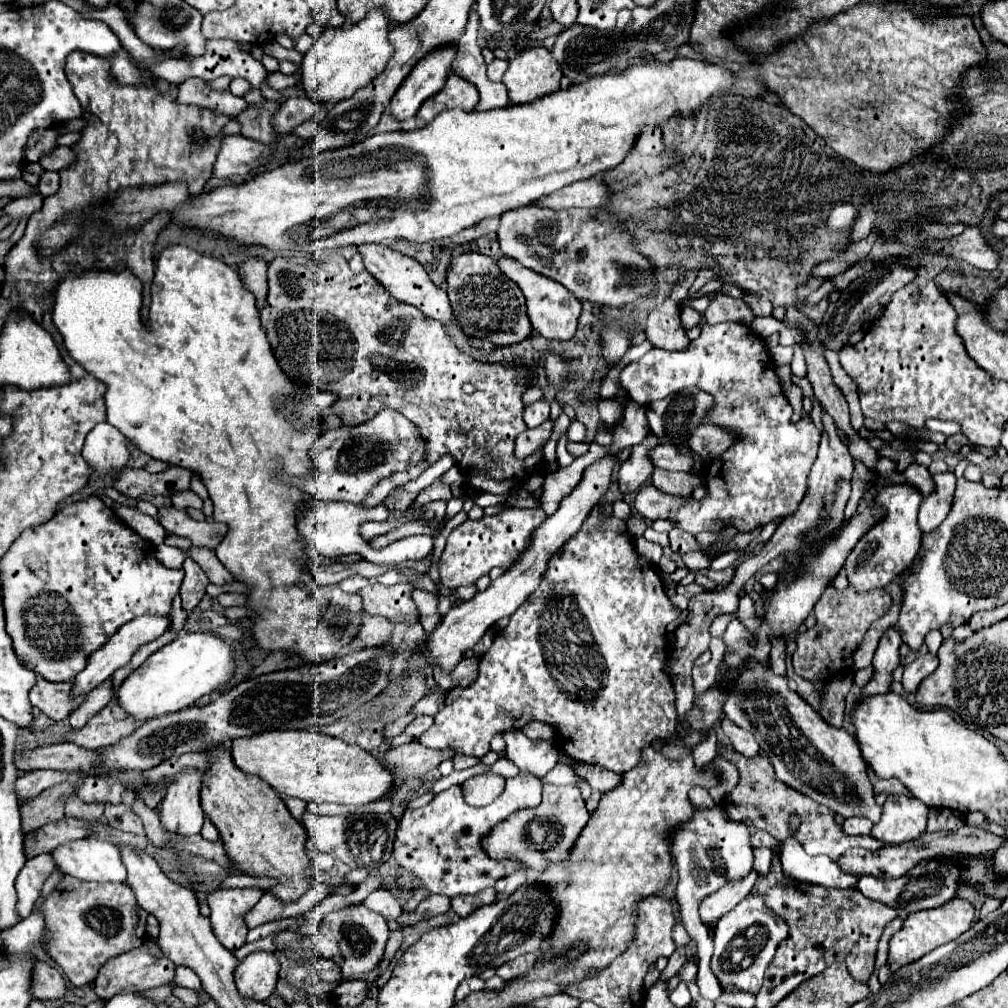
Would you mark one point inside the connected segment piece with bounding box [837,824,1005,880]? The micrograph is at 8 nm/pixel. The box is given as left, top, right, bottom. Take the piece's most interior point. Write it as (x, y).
(890, 862)

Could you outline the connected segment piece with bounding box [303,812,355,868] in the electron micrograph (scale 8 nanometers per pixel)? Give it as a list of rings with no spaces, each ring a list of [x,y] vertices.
[[[305,812],[303,826],[307,828],[307,834],[317,850],[327,852],[353,868],[355,862],[351,860],[351,852],[347,848],[347,832],[353,824],[353,818],[355,816],[317,816]]]

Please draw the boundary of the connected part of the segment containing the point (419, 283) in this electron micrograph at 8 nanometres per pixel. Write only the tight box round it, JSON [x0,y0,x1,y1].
[357,242,451,324]

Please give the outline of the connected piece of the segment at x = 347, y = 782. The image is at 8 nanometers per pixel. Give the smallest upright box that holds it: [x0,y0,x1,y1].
[231,730,395,806]

